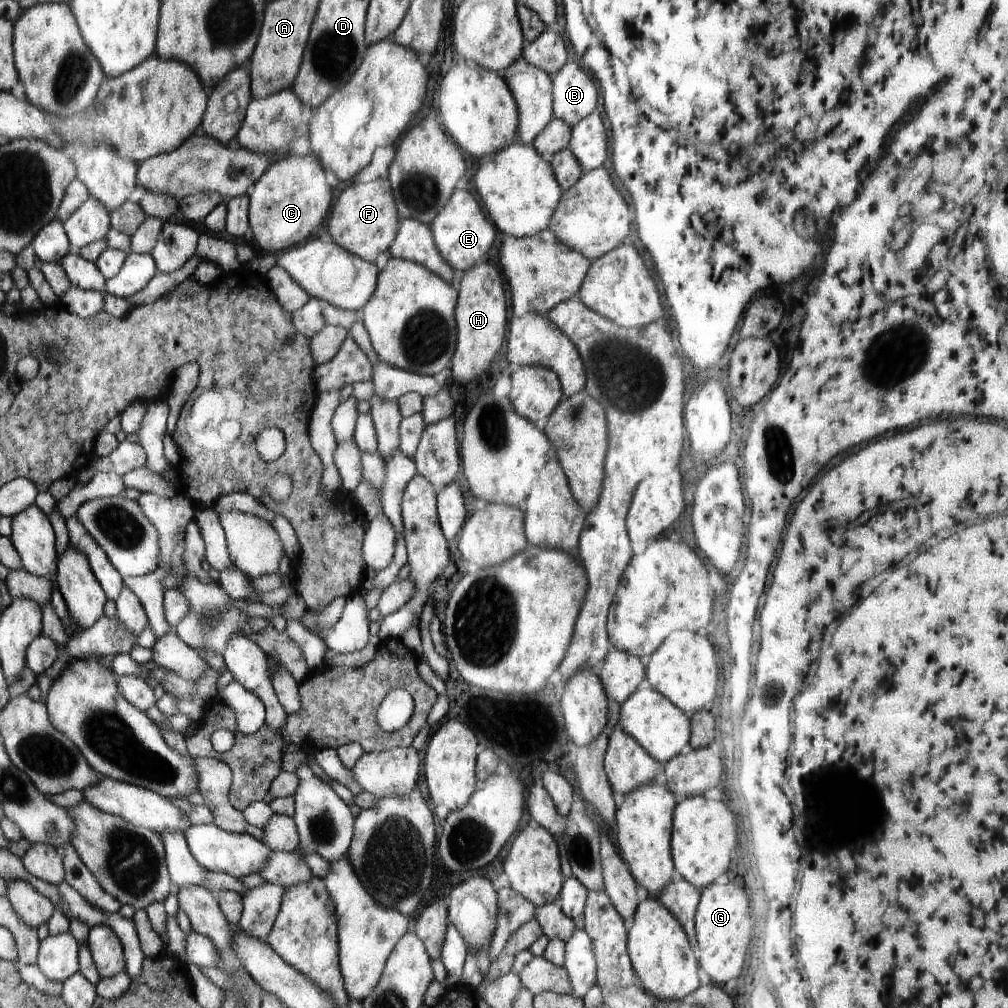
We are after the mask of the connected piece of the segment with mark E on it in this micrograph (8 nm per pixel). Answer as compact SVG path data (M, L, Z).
M454 189L446 206L434 217L429 227L438 252L458 275L482 261L492 248L493 240L496 240L496 227L466 189Z

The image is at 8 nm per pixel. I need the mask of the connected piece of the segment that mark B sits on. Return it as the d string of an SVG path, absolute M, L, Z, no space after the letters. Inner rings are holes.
M574 60L566 62L558 71L558 74L552 79L553 84L553 116L563 120L570 128L578 124L580 120L586 118L598 104L598 90L588 76L588 72L584 72L584 68L580 68Z

